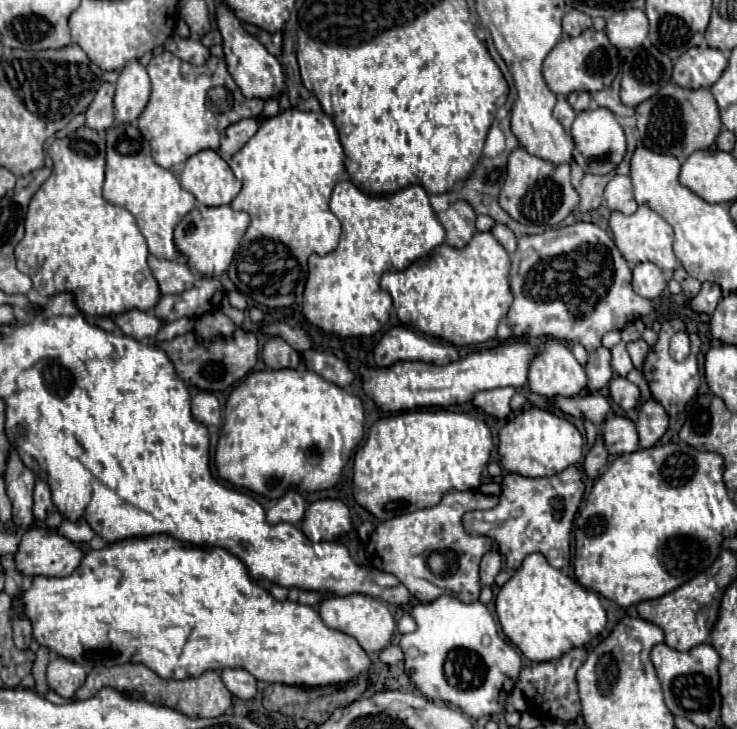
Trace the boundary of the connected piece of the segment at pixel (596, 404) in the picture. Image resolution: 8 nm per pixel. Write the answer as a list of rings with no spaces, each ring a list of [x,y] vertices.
[[[577,395],[577,397],[551,397],[555,409],[559,409],[564,415],[573,417],[581,416],[584,419],[601,423],[609,411],[609,403],[603,395]]]

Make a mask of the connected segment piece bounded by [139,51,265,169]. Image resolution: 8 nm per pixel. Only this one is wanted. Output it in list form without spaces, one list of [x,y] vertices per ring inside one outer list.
[[[163,51],[147,65],[151,77],[151,97],[143,113],[139,115],[139,131],[149,141],[153,161],[165,169],[185,163],[191,155],[203,149],[219,149],[221,133],[247,117],[257,119],[265,101],[245,99],[237,83],[225,67],[225,59],[209,57],[205,65],[195,67],[181,61],[169,51]]]

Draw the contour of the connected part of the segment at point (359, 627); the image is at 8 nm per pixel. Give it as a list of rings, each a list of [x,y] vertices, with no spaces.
[[[345,595],[345,597],[327,597],[321,601],[319,605],[319,615],[325,621],[327,627],[337,629],[341,633],[347,633],[351,637],[357,639],[357,643],[367,651],[367,653],[379,653],[381,649],[385,649],[391,643],[393,631],[395,631],[395,619],[389,613],[387,605],[375,597],[369,595]]]

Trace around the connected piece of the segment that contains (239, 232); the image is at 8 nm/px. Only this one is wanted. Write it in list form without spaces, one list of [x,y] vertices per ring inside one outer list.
[[[203,205],[193,209],[189,215],[181,219],[181,223],[175,227],[173,241],[175,241],[175,247],[187,257],[187,265],[191,269],[207,277],[221,277],[227,271],[237,251],[247,225],[249,225],[249,215],[243,211],[233,211],[229,205],[221,205],[221,207]]]

